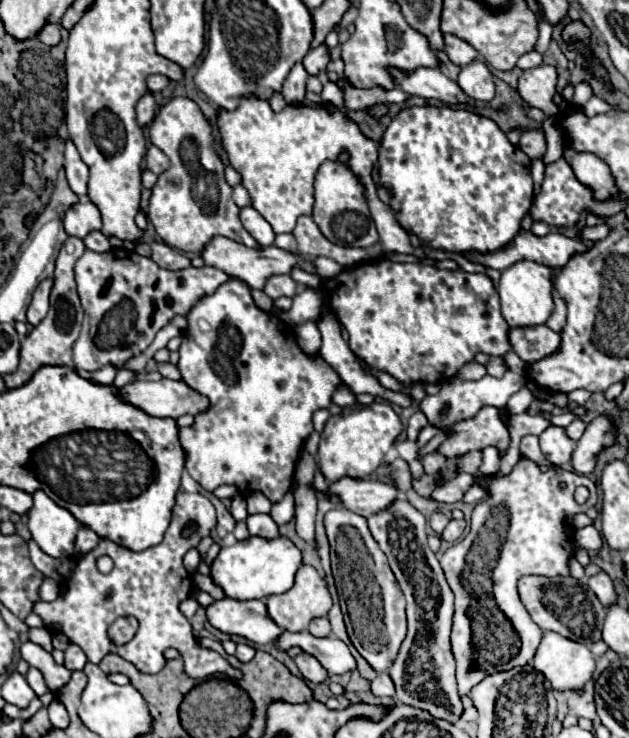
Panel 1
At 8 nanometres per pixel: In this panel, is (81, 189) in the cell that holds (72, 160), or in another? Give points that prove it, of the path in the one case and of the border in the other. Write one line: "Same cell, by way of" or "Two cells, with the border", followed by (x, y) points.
Same cell, by way of (75, 182)

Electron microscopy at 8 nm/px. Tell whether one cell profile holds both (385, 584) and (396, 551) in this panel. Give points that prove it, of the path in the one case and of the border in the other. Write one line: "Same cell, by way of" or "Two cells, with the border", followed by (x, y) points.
Two cells, with the border (373, 537), (383, 550), (383, 553), (387, 555), (389, 565), (395, 574), (396, 582), (399, 582), (400, 590), (403, 590), (406, 603)

